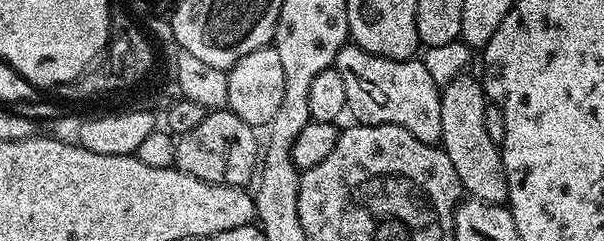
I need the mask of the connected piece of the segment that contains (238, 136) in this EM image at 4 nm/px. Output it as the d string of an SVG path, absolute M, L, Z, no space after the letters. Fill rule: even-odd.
M226 108L212 110L205 116L205 120L201 120L201 124L197 124L197 128L193 128L193 132L178 135L175 143L175 166L189 176L197 176L197 180L246 187L247 181L256 177L257 167L261 162L261 138L255 134L258 134L256 127L245 124L245 120L241 120L241 116L233 111Z

